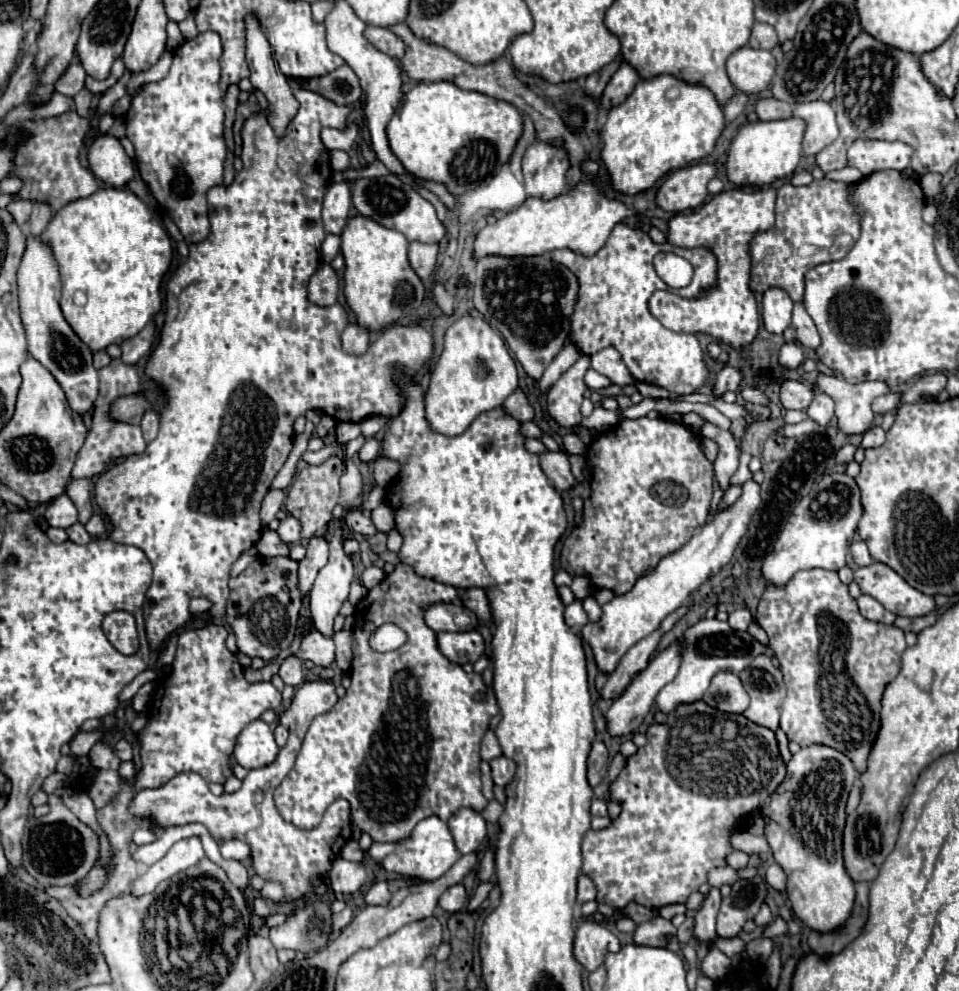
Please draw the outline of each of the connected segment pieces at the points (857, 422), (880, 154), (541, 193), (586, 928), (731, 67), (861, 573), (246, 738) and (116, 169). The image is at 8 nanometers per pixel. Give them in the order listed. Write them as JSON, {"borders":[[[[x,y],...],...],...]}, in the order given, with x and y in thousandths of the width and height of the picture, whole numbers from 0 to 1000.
{"borders":[[[[855,377],[851,394],[863,398],[872,406],[874,434],[888,440],[901,438],[911,430],[911,418],[907,408],[913,400],[924,398],[926,390],[922,385],[886,387],[880,381]]],[[[891,141],[884,149],[884,168],[895,170],[901,178],[913,172],[945,172],[949,168],[949,147],[943,143]]],[[[567,143],[555,145],[544,161],[546,190],[553,200],[576,202],[590,192],[590,172],[594,163],[586,149]]],[[[607,928],[601,936],[599,965],[613,979],[619,981],[630,973],[634,961],[644,961],[647,949],[627,931],[619,928]]],[[[776,46],[759,59],[757,71],[767,91],[780,97],[790,97],[805,85],[809,75],[809,59],[801,50],[786,50]]],[[[909,567],[907,571],[895,573],[891,577],[891,587],[897,591],[899,599],[907,599],[934,622],[959,624],[976,616],[972,601],[947,591],[943,583],[920,567]]],[[[275,727],[261,729],[246,745],[244,767],[257,777],[273,775],[282,771],[290,761],[290,753],[284,745],[284,735]]],[[[102,137],[92,147],[92,165],[96,176],[111,188],[127,190],[140,180],[138,159],[119,137]]]]}

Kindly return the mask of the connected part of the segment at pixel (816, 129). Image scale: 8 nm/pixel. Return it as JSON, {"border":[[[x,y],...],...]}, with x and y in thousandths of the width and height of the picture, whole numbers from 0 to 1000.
{"border":[[[851,101],[843,105],[832,105],[828,111],[828,117],[840,121],[843,129],[838,135],[838,157],[851,157],[857,153],[863,145],[868,145],[874,137],[874,127],[872,127],[872,115],[865,105]]]}

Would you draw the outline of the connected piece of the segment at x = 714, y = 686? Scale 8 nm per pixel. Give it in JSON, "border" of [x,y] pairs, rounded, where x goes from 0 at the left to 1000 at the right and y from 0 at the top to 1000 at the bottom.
{"border":[[[763,678],[747,680],[732,706],[738,712],[745,712],[747,716],[753,716],[753,718],[774,720],[780,714],[780,700],[772,684]]]}

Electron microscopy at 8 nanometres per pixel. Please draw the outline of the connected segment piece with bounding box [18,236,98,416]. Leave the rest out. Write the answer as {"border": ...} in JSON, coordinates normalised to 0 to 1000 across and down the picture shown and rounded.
{"border":[[[29,238],[27,254],[19,270],[19,293],[21,293],[21,319],[29,341],[29,355],[56,377],[65,390],[73,414],[81,420],[90,420],[102,402],[102,375],[96,369],[94,351],[79,339],[63,313],[65,285],[54,252],[44,246],[42,240]]]}

